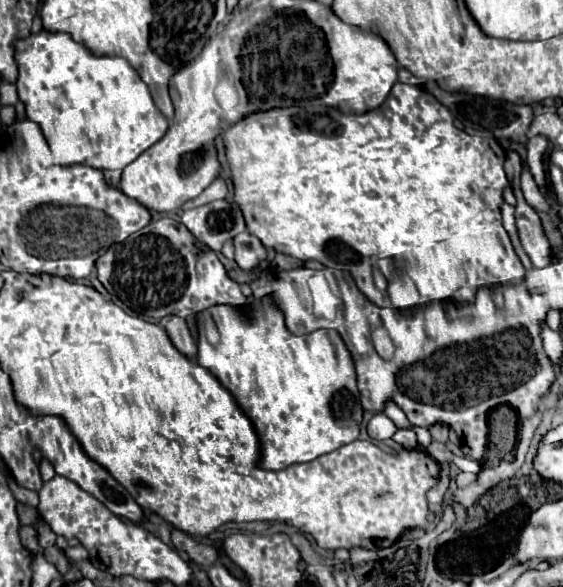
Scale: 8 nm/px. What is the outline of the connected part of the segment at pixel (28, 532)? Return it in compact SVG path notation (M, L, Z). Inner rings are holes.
M26 525L20 529L20 539L24 543L24 547L32 553L36 553L36 527L34 525Z

